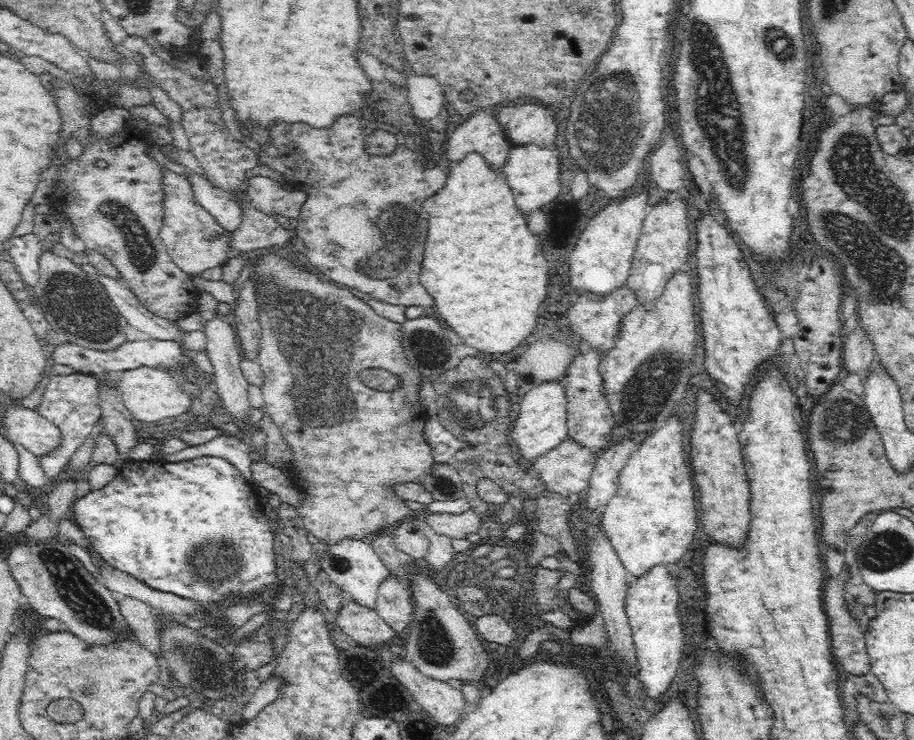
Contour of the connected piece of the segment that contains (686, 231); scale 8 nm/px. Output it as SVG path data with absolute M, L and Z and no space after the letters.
M660 200L658 204L648 206L643 218L640 237L633 252L632 266L628 275L627 286L634 289L637 302L653 302L661 291L672 272L684 268L682 264L688 258L690 248L690 226L688 226L688 206L684 200L666 202Z

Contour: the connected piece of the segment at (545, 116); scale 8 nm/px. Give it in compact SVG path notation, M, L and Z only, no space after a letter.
M512 104L497 108L497 119L513 145L538 143L540 146L554 147L557 138L558 120L554 120L552 110L540 104Z

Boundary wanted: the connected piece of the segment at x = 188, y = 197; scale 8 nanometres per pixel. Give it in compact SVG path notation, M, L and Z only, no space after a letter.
M168 172L164 178L166 197L164 200L164 218L159 238L174 264L190 276L200 276L208 268L223 266L230 258L242 256L232 248L232 231L222 228L202 206L197 204L194 186L187 177Z

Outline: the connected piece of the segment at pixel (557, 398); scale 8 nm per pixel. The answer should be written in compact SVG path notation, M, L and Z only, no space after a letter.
M544 380L538 386L530 388L522 402L520 402L520 414L512 428L512 438L524 457L524 461L532 463L538 455L562 442L567 435L567 396L565 385L560 380Z

